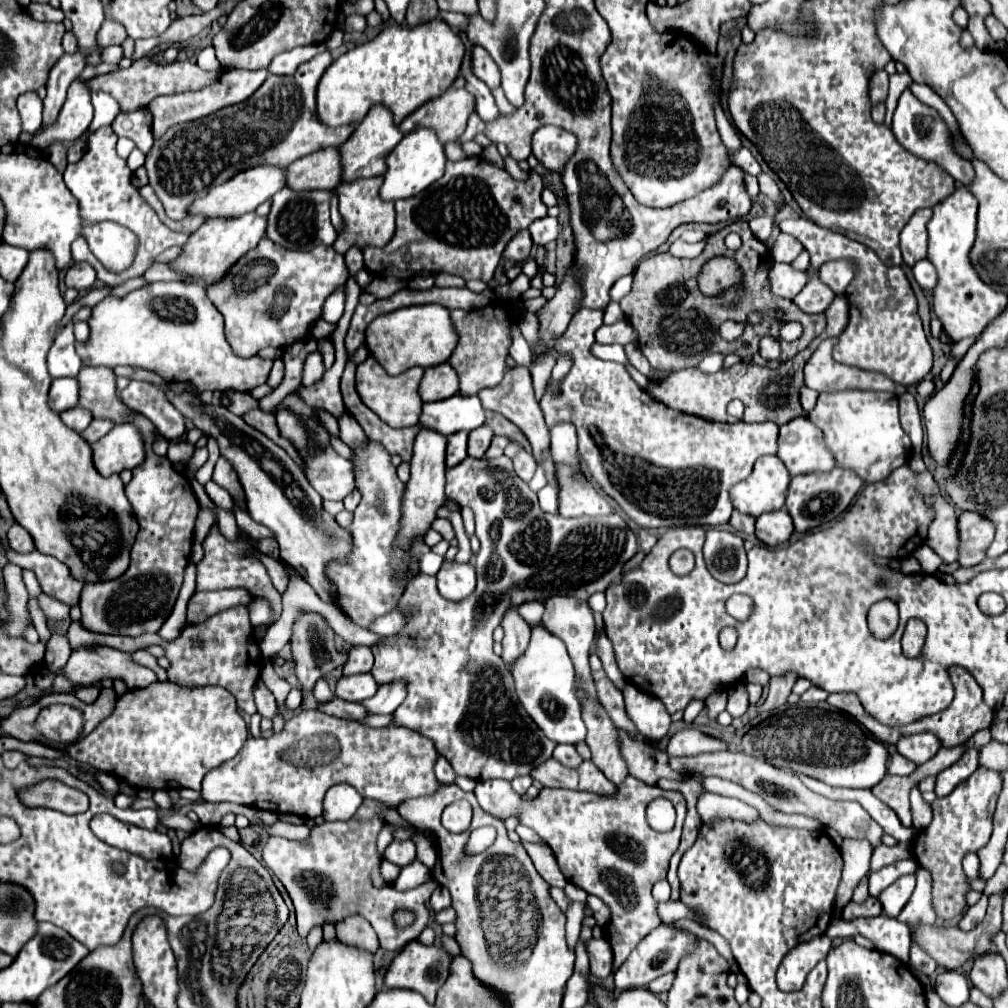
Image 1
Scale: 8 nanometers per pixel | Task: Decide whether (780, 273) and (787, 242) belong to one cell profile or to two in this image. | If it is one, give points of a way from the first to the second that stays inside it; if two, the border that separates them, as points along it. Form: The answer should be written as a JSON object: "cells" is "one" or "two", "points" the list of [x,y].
{"cells":"two","points":[[773,262],[791,264]]}

